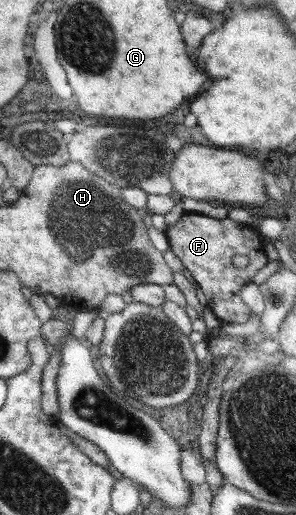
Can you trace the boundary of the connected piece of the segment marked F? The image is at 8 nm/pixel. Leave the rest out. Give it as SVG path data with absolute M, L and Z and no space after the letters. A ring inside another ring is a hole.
M187 212L165 233L170 250L183 262L183 267L201 287L208 299L207 306L217 319L221 323L246 323L252 313L243 303L241 291L247 284L253 282L259 270L269 262L263 252L265 248L263 240L257 236L251 225L236 222L228 216L216 219L196 212ZM239 255L247 256L250 260L245 268L236 268L233 264L233 257Z

